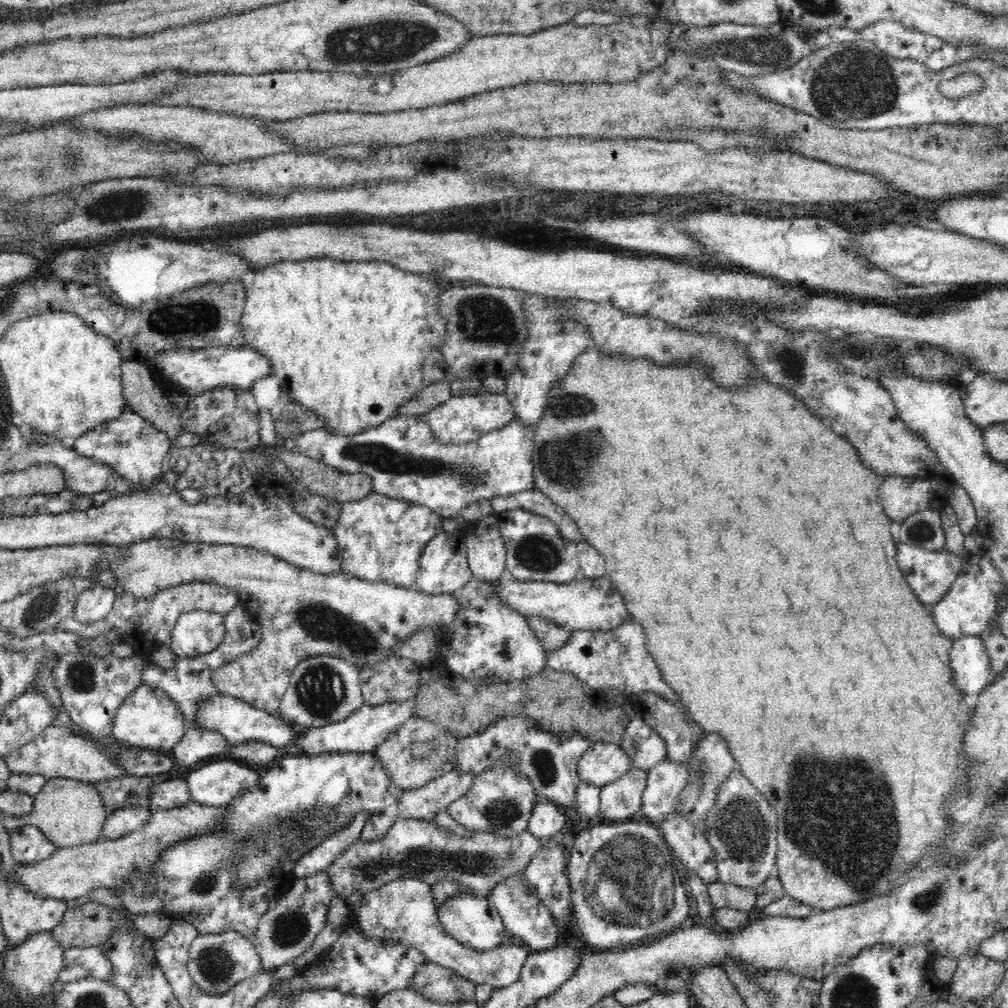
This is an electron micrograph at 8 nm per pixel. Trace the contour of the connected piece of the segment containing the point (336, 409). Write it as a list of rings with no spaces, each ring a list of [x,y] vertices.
[[[309,255],[308,258],[304,259],[281,259],[276,260],[275,262],[266,264],[263,268],[260,268],[256,271],[251,277],[250,281],[246,286],[246,297],[245,304],[243,307],[243,316],[241,317],[241,329],[242,329],[242,337],[245,339],[247,345],[252,347],[254,350],[260,351],[262,354],[266,354],[268,358],[272,360],[274,363],[274,367],[276,367],[276,377],[282,381],[282,388],[285,394],[289,395],[290,401],[302,404],[319,412],[319,414],[323,414],[325,418],[327,418],[327,426],[332,427],[334,430],[340,430],[346,434],[353,434],[353,432],[358,432],[362,427],[372,426],[373,423],[384,422],[386,418],[392,418],[392,416],[396,416],[396,408],[404,402],[404,400],[410,400],[414,394],[418,394],[420,390],[424,390],[426,386],[430,386],[430,384],[434,384],[436,382],[442,381],[446,378],[446,369],[447,363],[446,359],[443,357],[443,348],[447,345],[448,338],[450,336],[450,332],[448,331],[448,316],[444,315],[444,294],[447,293],[448,288],[453,286],[455,283],[448,277],[437,275],[434,273],[430,273],[427,271],[410,271],[404,270],[403,267],[396,266],[391,259],[344,259],[342,262],[342,258],[336,258],[334,255]]]

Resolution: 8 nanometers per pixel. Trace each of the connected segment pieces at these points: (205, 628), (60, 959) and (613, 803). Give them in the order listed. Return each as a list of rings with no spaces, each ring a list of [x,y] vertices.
[[[195,610],[180,617],[171,649],[178,658],[197,657],[218,648],[224,637],[223,614]]]
[[[38,933],[28,938],[21,945],[12,950],[8,950],[5,956],[4,969],[8,973],[8,977],[15,981],[21,990],[31,991],[36,995],[38,991],[49,990],[50,987],[59,982],[59,974],[65,967],[64,948],[50,933]]]
[[[645,769],[634,770],[608,786],[602,787],[600,813],[614,822],[630,820],[643,808],[644,792],[648,788],[648,774]]]

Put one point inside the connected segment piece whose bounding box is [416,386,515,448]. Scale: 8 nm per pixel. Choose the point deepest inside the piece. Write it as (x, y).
(459, 421)

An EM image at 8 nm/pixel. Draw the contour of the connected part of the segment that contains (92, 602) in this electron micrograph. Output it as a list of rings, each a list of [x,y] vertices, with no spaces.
[[[96,583],[79,597],[74,616],[81,623],[96,622],[112,610],[117,598],[116,588],[106,588]]]

